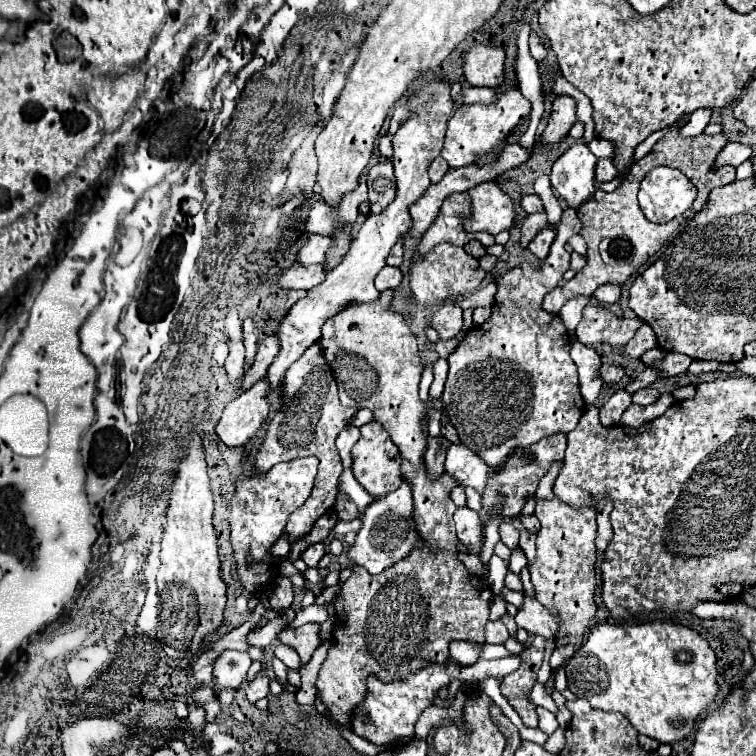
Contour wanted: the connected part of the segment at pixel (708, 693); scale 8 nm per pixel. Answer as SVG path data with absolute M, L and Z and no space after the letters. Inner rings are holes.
M653 620L645 624L597 624L591 628L587 642L575 650L573 658L565 666L567 688L577 696L589 700L597 710L621 712L639 734L655 738L659 742L671 744L687 736L699 714L705 714L713 702L717 686L715 654L709 648L709 642L683 624Z

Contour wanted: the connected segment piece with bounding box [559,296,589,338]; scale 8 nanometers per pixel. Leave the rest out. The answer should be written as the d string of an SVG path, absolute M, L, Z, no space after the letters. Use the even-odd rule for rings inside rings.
M577 296L577 298L569 300L569 302L561 308L561 312L559 312L559 316L561 316L561 320L563 320L567 332L571 334L571 338L573 338L573 334L575 334L575 324L579 322L579 314L581 314L581 310L587 306L587 302L589 302L589 298Z

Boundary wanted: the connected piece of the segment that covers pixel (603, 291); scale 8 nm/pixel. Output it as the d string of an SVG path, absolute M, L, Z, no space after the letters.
M603 284L593 292L593 298L601 304L613 304L621 298L621 286L613 286L613 284Z

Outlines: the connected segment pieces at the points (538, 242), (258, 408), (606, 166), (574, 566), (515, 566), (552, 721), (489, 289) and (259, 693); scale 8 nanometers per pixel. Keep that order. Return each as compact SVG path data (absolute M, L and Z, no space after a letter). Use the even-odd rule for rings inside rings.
M545 226L539 234L535 234L535 240L529 242L529 250L539 258L539 260L545 260L549 248L551 248L551 242L555 240L555 234L557 230L553 226Z
M261 380L251 390L243 392L241 396L227 404L217 424L217 436L225 446L229 448L243 446L255 436L255 432L269 414L267 394L269 384L267 380Z
M607 158L597 160L595 182L611 182L615 176L617 176L617 172L615 172L615 166L611 164L611 160L607 160Z
M557 496L545 498L537 502L535 516L541 522L541 530L537 532L537 562L529 566L531 572L531 584L535 588L535 598L541 604L547 604L549 608L555 608L559 614L559 632L555 634L555 644L557 646L567 646L575 644L581 646L583 642L583 632L589 626L589 622L595 618L595 536L597 536L597 524L595 524L595 508L585 506L585 508L573 508L565 502L561 502Z
M521 548L513 550L510 556L508 570L515 574L520 574L522 568L526 566L527 559L523 550L521 550Z
M537 706L537 716L539 716L539 728L541 728L547 736L551 736L551 734L559 728L557 718L555 718L555 714L553 714L553 712L549 712L549 710L545 710L545 708Z
M489 284L485 288L479 288L475 292L469 292L469 294L463 294L459 296L455 302L467 310L467 308L477 308L477 306L487 306L491 308L493 302L495 302L495 292L497 292L497 284Z
M257 675L257 678L247 686L247 700L257 702L269 694L269 681L267 676Z

